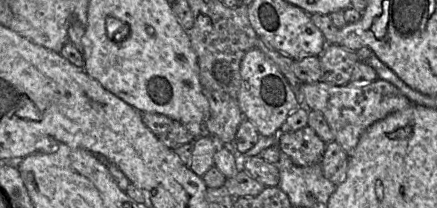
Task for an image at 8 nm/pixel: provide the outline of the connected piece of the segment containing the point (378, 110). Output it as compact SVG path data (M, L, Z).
M377 78L370 83L336 86L324 82L302 83L298 88L300 105L308 110L322 113L336 141L350 157L362 134L373 123L382 120L389 114L403 110L412 103L400 90L386 80Z

